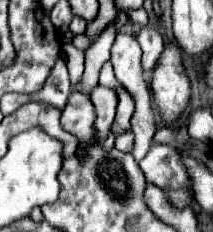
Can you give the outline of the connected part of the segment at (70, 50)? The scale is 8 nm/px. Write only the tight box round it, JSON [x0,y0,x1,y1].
[62,44,84,86]

